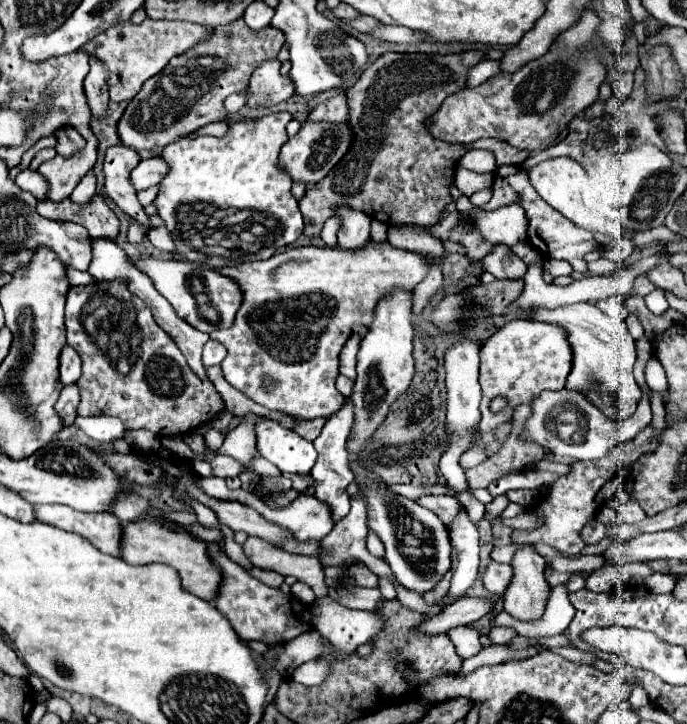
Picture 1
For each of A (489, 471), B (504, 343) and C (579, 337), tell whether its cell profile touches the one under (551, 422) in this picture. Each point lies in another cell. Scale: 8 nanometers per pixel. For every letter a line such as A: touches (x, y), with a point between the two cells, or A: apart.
A: touches (529, 438)
B: touches (547, 390)
C: touches (597, 407)

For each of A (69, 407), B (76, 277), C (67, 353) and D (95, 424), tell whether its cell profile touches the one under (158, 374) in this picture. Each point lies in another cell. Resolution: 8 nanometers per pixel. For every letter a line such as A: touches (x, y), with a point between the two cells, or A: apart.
A: touches (80, 397)
B: touches (83, 284)
C: touches (79, 357)
D: touches (105, 414)

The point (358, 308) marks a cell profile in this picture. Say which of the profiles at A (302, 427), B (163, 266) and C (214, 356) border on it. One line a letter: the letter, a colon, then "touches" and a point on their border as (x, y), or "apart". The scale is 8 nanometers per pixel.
A: touches (311, 419)
B: touches (241, 300)
C: touches (223, 345)

